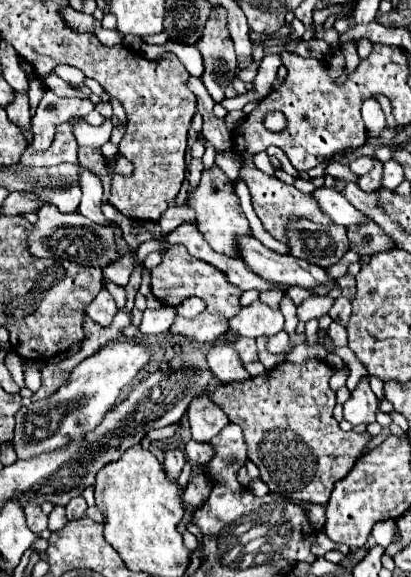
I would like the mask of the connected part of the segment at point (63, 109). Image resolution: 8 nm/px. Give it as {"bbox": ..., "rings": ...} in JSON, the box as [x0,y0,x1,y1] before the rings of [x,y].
{"bbox":[32,89,94,151],"rings":[[[50,89],[44,93],[36,115],[32,119],[32,131],[34,131],[34,143],[32,147],[36,151],[44,151],[54,141],[56,127],[60,123],[66,123],[70,117],[88,115],[94,109],[94,103],[88,99],[72,99],[72,97],[58,97]]]}

